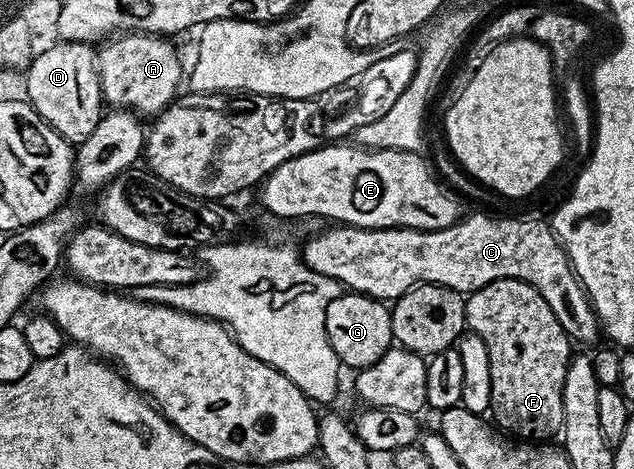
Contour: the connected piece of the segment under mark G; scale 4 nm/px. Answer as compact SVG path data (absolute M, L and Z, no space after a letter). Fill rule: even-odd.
M341 293L329 301L329 309L325 309L325 333L329 337L329 345L333 345L333 353L337 353L344 368L362 369L373 365L381 361L381 357L393 346L388 304L370 299L368 295Z

